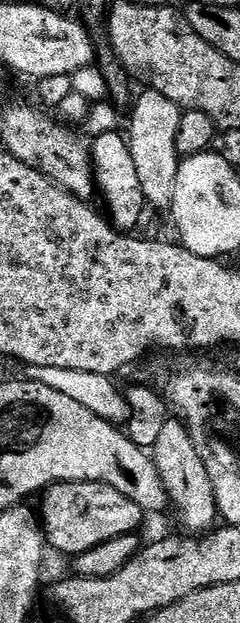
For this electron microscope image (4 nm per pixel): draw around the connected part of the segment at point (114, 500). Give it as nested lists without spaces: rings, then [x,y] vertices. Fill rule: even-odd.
[[[53,483],[43,492],[42,498],[42,526],[47,546],[51,550],[53,547],[61,551],[67,557],[75,557],[98,545],[106,545],[106,541],[114,541],[114,537],[135,535],[146,519],[146,512],[134,505],[126,493],[118,493],[118,489],[105,483]]]

